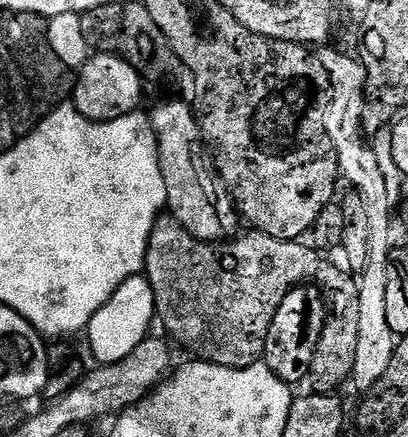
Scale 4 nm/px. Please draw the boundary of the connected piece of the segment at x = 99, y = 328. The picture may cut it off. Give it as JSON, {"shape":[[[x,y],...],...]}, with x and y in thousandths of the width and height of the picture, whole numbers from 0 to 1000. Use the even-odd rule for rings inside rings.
{"shape":[[[358,632],[319,634],[287,657],[279,682],[262,703],[245,712],[243,723],[213,741],[208,773],[223,787],[223,808],[245,838],[275,835],[319,812],[336,789],[373,760],[370,732],[382,732],[380,677],[375,657],[360,645]]]}

